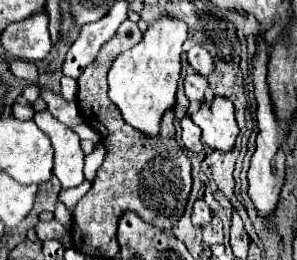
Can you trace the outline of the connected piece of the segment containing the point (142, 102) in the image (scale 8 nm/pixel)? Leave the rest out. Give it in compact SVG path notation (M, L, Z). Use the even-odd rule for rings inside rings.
M170 16L154 22L142 36L142 40L120 54L108 72L108 96L118 106L122 118L140 130L142 134L154 138L160 132L162 116L174 108L176 86L180 78L180 56L182 44L186 40L186 24L172 20Z

